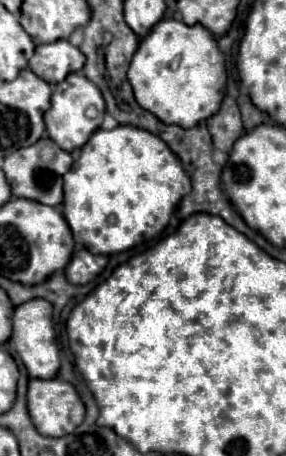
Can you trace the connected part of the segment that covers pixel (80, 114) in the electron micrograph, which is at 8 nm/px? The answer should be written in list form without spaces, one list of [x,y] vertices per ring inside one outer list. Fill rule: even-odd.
[[[72,72],[70,76],[66,76],[66,80],[62,80],[60,84],[56,84],[56,90],[52,94],[52,106],[50,110],[44,113],[44,122],[48,136],[66,152],[72,152],[74,148],[82,148],[82,144],[86,144],[86,140],[100,128],[102,118],[88,118],[86,116],[86,108],[96,106],[100,114],[104,114],[104,98],[100,94],[100,90],[80,72]]]

